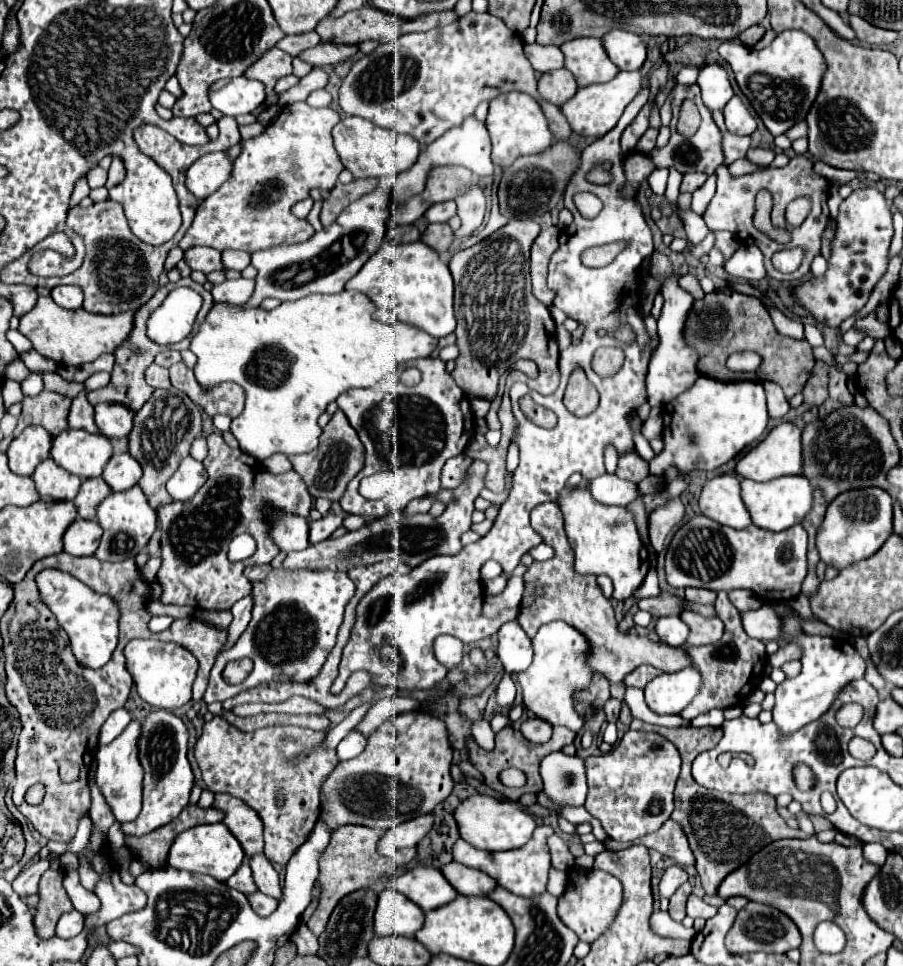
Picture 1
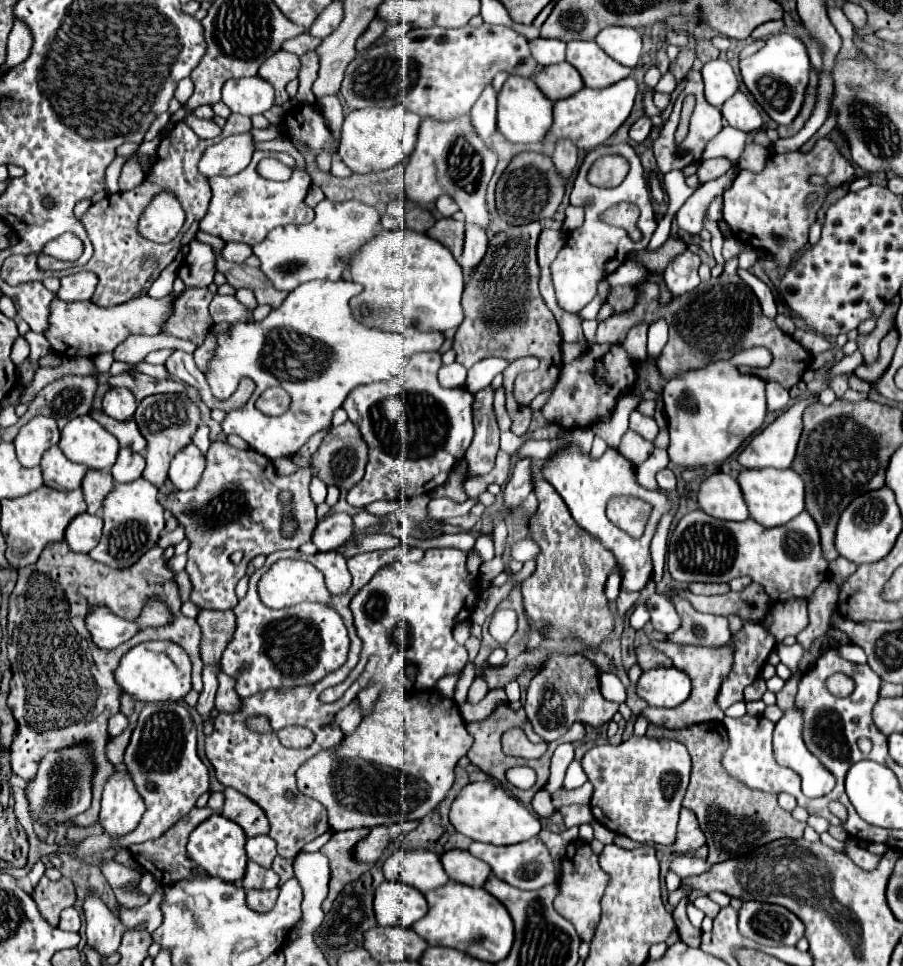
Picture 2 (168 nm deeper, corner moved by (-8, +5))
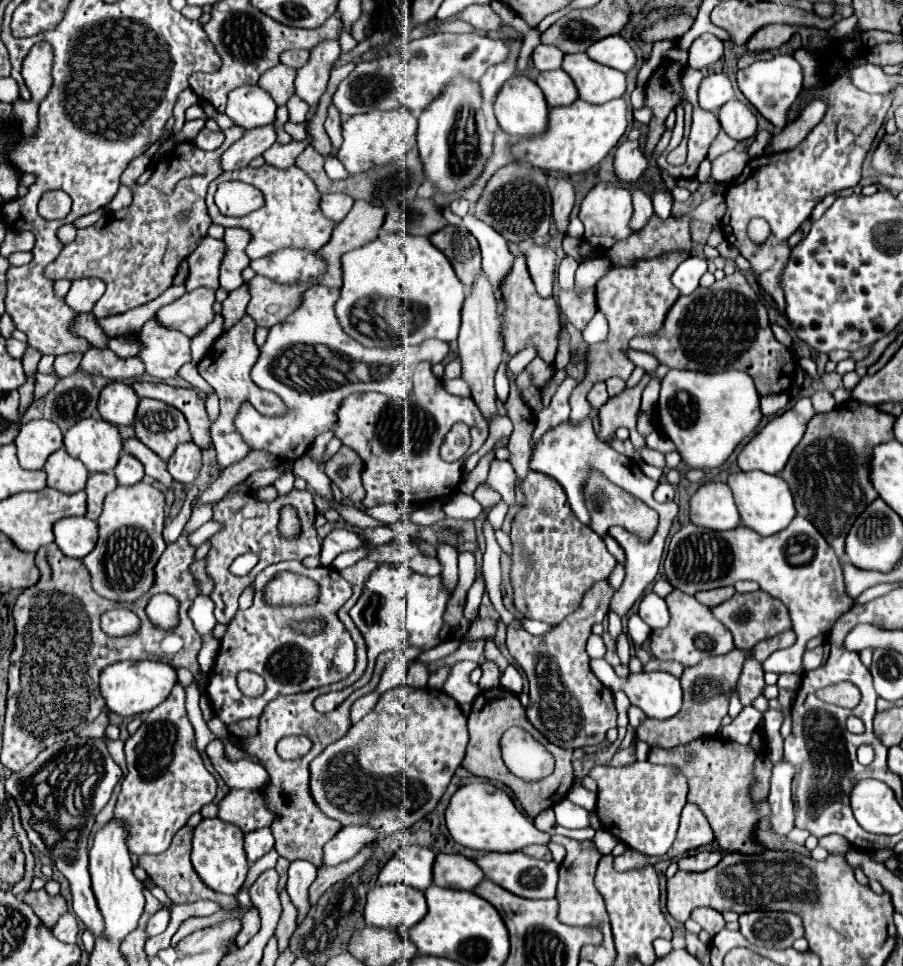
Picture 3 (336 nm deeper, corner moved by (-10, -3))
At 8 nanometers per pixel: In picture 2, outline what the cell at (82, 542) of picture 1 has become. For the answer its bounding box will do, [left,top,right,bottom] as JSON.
[64,513,102,553]

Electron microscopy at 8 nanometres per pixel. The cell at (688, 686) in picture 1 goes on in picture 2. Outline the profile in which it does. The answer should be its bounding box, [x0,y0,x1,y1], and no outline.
[636,667,692,707]

